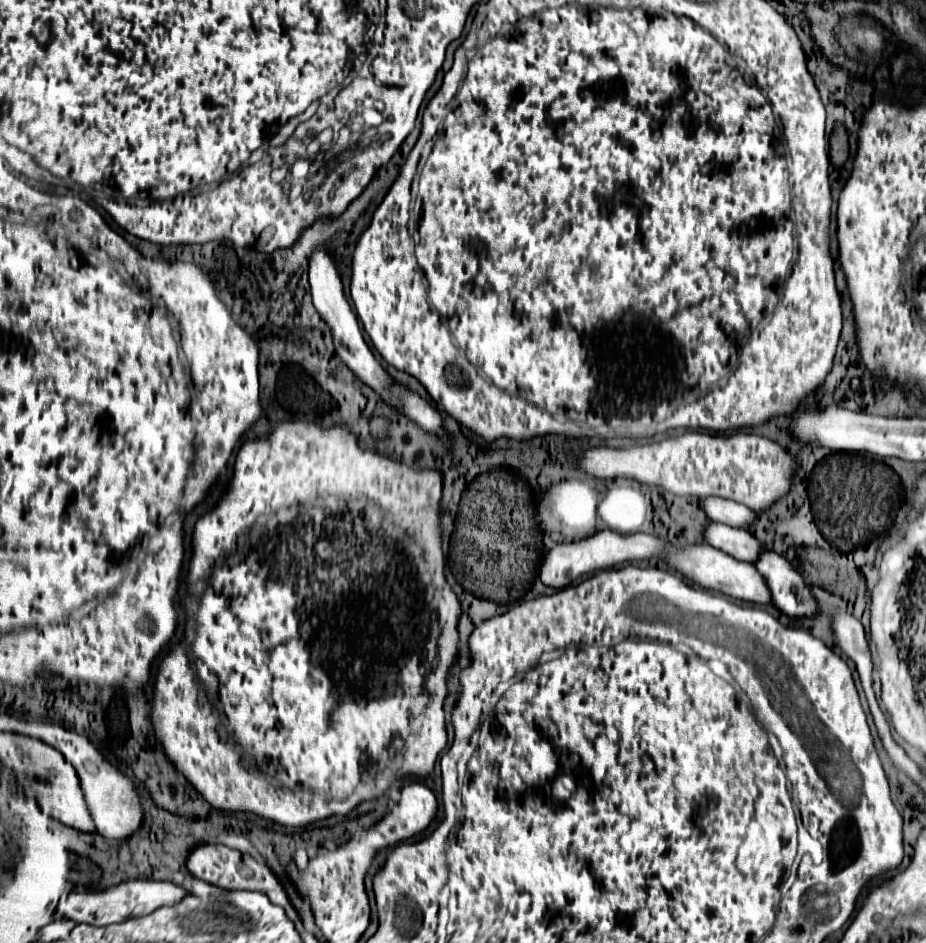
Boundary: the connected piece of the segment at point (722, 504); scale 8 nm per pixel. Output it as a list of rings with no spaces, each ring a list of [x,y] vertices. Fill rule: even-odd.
[[[719,496],[703,498],[701,506],[703,506],[709,520],[721,522],[721,524],[727,524],[727,526],[741,528],[741,526],[749,524],[755,518],[755,514],[747,506],[743,506],[743,504],[735,502],[735,500],[719,498]]]

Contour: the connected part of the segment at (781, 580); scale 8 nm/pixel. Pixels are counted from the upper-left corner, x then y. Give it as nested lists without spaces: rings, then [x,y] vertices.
[[[761,550],[753,562],[757,572],[765,578],[771,592],[771,602],[787,616],[813,616],[817,604],[805,586],[801,574],[779,554]]]

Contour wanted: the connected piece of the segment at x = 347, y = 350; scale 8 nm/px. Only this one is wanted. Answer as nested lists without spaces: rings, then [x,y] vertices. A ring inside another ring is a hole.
[[[323,244],[315,246],[315,250],[311,252],[309,256],[309,284],[311,284],[311,294],[313,294],[313,304],[317,308],[317,312],[321,314],[321,318],[331,326],[333,330],[333,342],[337,346],[337,354],[339,358],[367,384],[371,386],[387,404],[391,404],[391,396],[387,392],[387,384],[391,382],[391,376],[381,368],[381,364],[375,360],[373,352],[369,350],[369,346],[365,344],[363,340],[363,334],[359,330],[359,324],[357,324],[357,318],[355,314],[351,312],[351,306],[349,302],[345,300],[345,294],[343,294],[343,286],[341,286],[341,278],[335,270],[335,264],[333,260],[329,258],[329,252]]]

